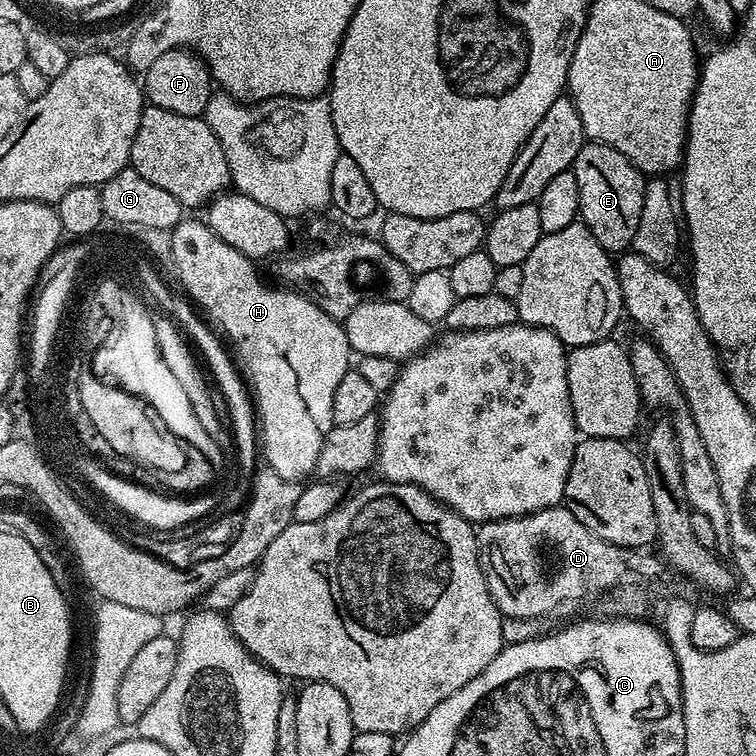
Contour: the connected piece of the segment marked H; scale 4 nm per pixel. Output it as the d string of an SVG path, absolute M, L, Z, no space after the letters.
M181 219L170 233L170 264L176 267L176 276L185 288L183 291L201 309L204 307L208 311L207 319L221 333L224 331L228 335L229 345L232 343L236 347L234 356L242 369L243 379L250 389L258 413L258 436L262 441L263 459L264 456L268 459L265 460L267 467L282 474L282 478L287 480L303 481L303 476L310 476L315 471L317 456L324 448L324 435L333 425L334 386L346 368L346 364L343 364L344 356L340 353L346 348L343 323L337 317L326 314L317 301L308 299L299 290L289 290L284 286L271 288L264 284L263 278L256 273L257 265L222 241L203 219Z

